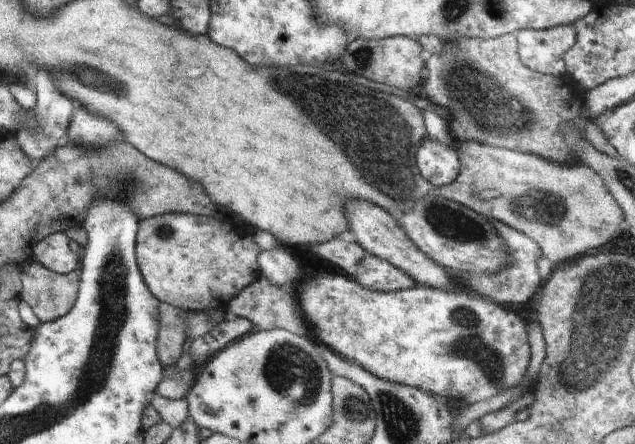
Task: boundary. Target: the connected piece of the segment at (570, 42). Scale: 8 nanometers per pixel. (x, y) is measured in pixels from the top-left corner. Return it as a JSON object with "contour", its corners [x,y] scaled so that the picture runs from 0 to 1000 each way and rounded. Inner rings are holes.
{"contour":[[[902,56],[855,68],[828,63],[816,68],[809,79],[817,131],[828,151],[871,171],[891,167],[887,124],[907,97],[909,86]]]}

